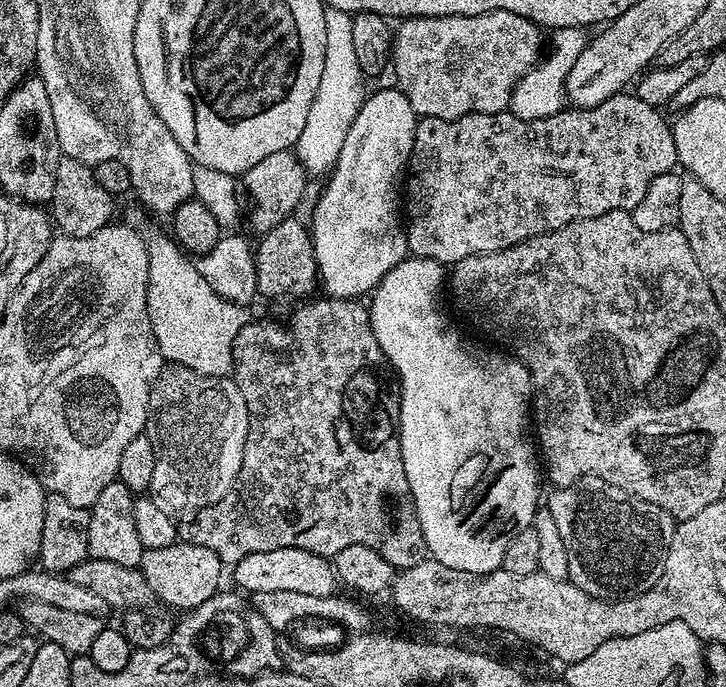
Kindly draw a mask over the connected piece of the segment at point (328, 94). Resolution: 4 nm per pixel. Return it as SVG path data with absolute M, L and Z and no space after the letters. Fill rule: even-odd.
M325 8L324 17L326 62L322 62L322 79L318 81L314 102L310 102L310 111L306 113L306 126L302 126L302 134L298 134L298 142L294 146L300 165L312 178L331 173L332 167L338 162L338 154L342 154L342 142L346 142L346 134L350 134L350 126L354 126L354 118L358 118L358 110L363 106L366 95L366 77L358 66L350 35L354 27L353 13Z

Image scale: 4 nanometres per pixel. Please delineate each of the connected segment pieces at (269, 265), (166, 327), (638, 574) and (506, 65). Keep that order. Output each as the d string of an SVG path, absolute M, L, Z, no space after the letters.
M289 218L278 222L273 229L269 230L266 233L263 233L259 237L260 245L257 243L254 248L254 255L256 257L256 291L261 297L269 296L272 300L280 300L283 296L304 296L300 298L308 298L313 295L312 291L317 291L318 288L318 277L316 275L316 259L314 258L314 252L312 250L312 237L310 235L309 229L306 227L306 224L298 219Z
M171 235L148 236L148 313L160 353L169 365L181 364L198 374L228 376L238 330L249 323L245 309L224 300L202 278L195 263Z
M590 476L569 488L556 488L553 496L546 500L546 510L558 526L558 535L566 545L568 579L574 586L586 590L599 600L618 600L637 596L654 586L662 578L662 566L666 566L666 554L672 541L674 521L672 515L654 502L637 500L626 490L610 486L597 476Z
M498 10L497 12L487 12L486 14L478 14L477 16L410 16L399 21L400 29L395 29L392 38L392 59L391 62L397 71L397 82L401 92L406 94L406 98L410 98L410 106L414 106L417 117L423 118L442 118L443 120L457 120L463 116L474 114L494 114L495 112L503 112L511 105L512 92L516 88L516 83L535 64L539 64L542 59L542 48L540 52L540 35L542 29L539 24L535 24L532 20L522 18L518 14L510 14L506 10Z

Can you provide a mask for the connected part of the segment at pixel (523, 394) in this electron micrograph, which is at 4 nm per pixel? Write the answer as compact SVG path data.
M409 255L407 258L400 260L398 266L394 266L394 270L390 270L382 278L382 282L377 288L370 294L370 301L367 305L368 317L370 318L370 326L374 330L374 338L378 338L378 346L382 346L384 353L388 355L388 362L392 366L392 371L396 373L398 377L398 383L400 386L400 419L398 421L398 435L400 437L400 453L402 454L402 466L406 466L406 482L410 482L410 490L412 491L412 497L416 503L416 513L420 519L420 525L422 526L422 534L426 538L426 546L428 547L428 554L431 559L442 562L442 566L450 566L450 570L466 570L467 572L495 572L504 563L504 555L506 554L506 546L508 540L514 538L514 534L518 534L522 530L533 527L536 513L538 511L538 505L536 503L540 500L540 476L538 471L538 452L534 447L533 441L530 439L530 405L532 402L532 379L528 373L528 367L524 365L524 361L512 356L499 356L498 353L492 352L488 356L488 364L483 364L476 356L471 356L472 348L466 341L460 337L460 332L454 325L448 321L448 316L444 312L440 312L440 291L446 288L446 268L445 265L439 264L436 260L430 258L422 258L421 256Z

